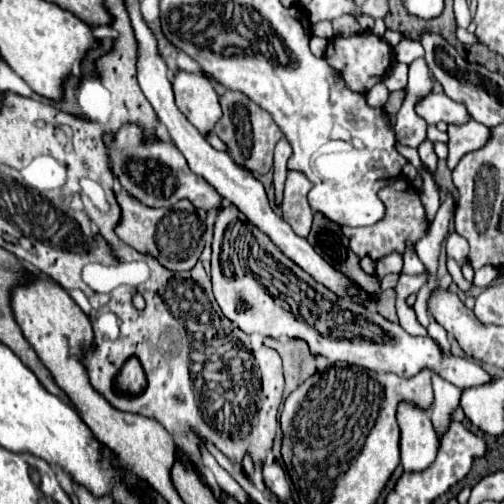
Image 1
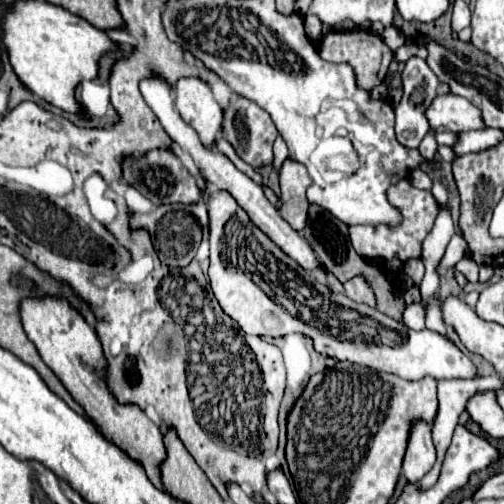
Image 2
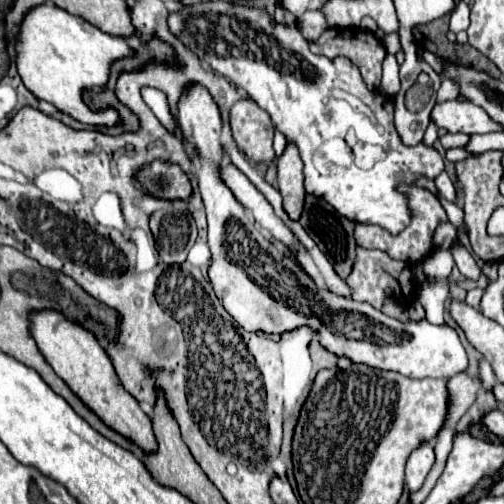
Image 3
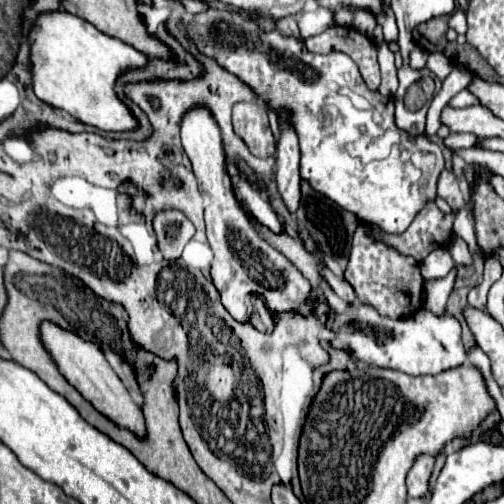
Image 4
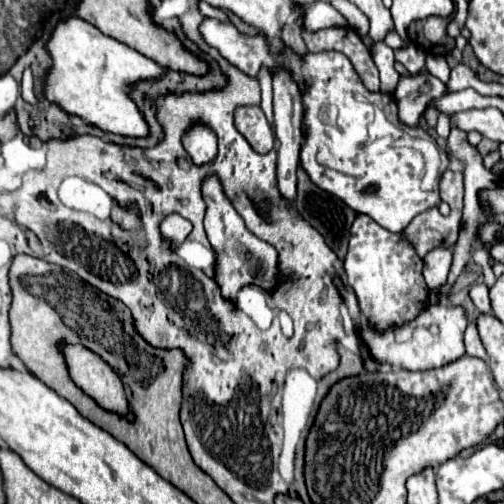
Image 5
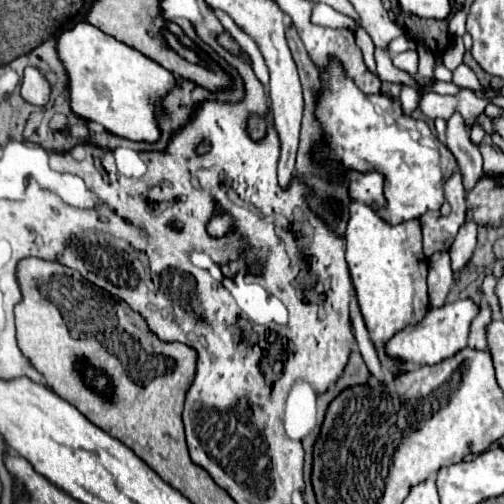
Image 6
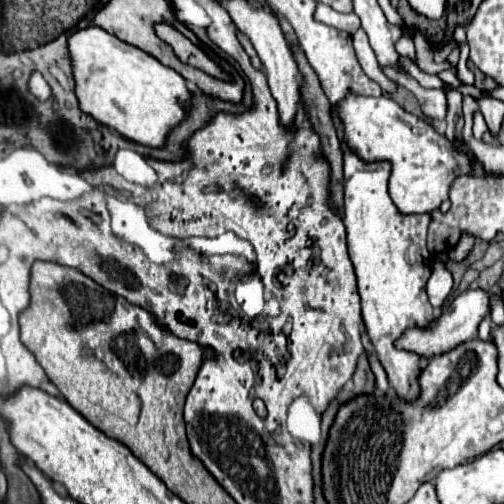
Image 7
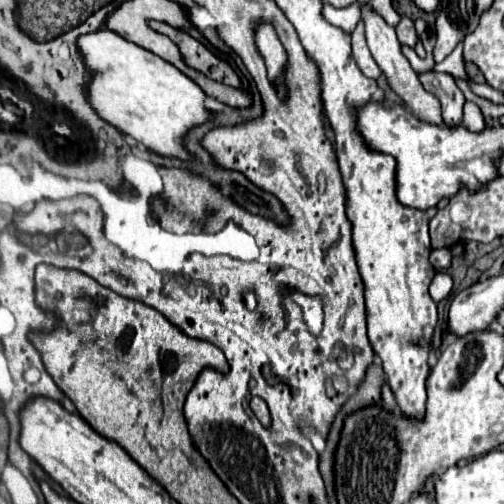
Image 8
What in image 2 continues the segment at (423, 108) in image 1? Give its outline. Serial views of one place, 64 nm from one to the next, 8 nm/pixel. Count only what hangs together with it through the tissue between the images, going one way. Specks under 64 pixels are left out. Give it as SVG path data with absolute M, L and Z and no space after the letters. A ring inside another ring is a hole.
M436 96L426 110L432 128L446 128L452 132L468 132L486 128L480 110L462 96Z

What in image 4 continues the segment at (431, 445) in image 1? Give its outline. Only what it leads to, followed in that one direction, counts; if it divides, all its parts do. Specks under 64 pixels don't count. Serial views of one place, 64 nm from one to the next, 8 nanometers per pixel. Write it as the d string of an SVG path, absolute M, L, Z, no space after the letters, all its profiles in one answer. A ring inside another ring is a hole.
M420 456L412 470L406 476L406 486L408 486L408 496L410 498L428 498L430 494L430 476L434 470L434 458L432 456Z

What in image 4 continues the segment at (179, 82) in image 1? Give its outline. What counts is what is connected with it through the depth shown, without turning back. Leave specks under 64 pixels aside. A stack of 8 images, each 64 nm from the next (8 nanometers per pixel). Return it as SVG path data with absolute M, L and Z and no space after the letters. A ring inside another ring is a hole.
M194 108L186 112L182 120L182 146L188 154L194 174L198 178L198 188L204 200L204 218L206 218L206 234L208 244L214 252L212 262L212 280L222 296L224 308L238 320L248 322L248 312L244 306L244 298L250 294L262 294L268 302L268 308L274 312L298 310L308 314L312 306L306 306L310 294L310 282L280 254L274 246L270 246L258 232L252 228L248 214L244 212L242 204L238 202L232 180L226 174L224 166L224 150L220 130L206 108ZM352 304L346 308L344 314L332 312L330 320L330 328L336 334L332 344L336 348L348 348L354 358L378 364L380 368L422 376L438 374L466 362L466 348L462 344L460 322L448 312L438 316L432 310L422 308L420 312L416 312L416 316L408 320L392 320L380 316L372 306Z

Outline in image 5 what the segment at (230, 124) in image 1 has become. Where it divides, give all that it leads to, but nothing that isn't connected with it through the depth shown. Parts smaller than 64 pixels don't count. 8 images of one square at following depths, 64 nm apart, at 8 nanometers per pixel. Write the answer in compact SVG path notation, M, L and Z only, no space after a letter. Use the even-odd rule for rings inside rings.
M244 106L236 110L236 128L256 152L268 152L274 146L274 132L260 106Z

